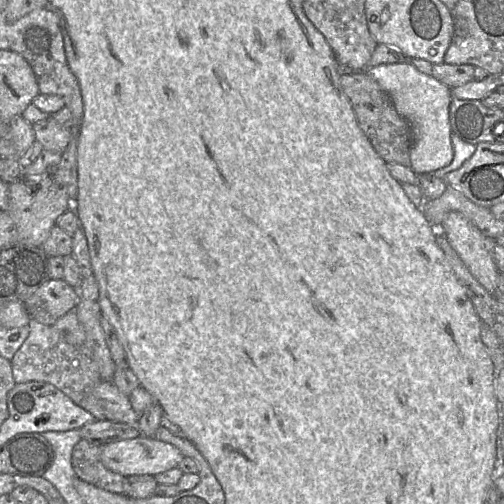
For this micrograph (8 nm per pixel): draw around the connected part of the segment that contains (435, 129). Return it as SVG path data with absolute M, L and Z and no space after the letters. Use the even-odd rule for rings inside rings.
M409 61L381 64L364 70L390 96L397 112L410 124L411 168L417 174L430 173L448 166L454 157L451 141L451 89L432 75L418 71Z

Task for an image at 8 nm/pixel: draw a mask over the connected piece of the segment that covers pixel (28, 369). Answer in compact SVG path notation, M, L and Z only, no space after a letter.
M33 318L28 326L30 334L11 360L12 375L16 384L30 381L52 384L75 404L91 413L96 420L108 420L93 394L96 384L103 381L87 342L81 346L73 346L61 337L54 325L42 324Z

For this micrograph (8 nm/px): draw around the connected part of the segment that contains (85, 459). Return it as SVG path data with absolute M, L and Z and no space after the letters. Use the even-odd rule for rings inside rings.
M81 439L72 451L72 467L76 475L103 490L123 494L125 477L105 468L100 457L101 444Z

